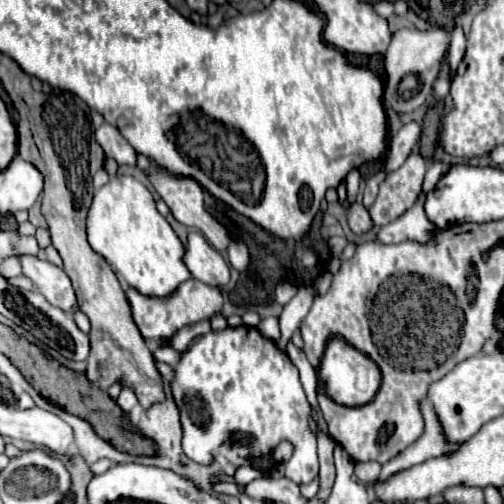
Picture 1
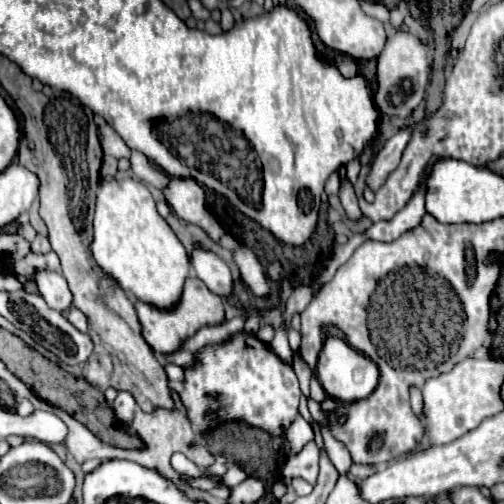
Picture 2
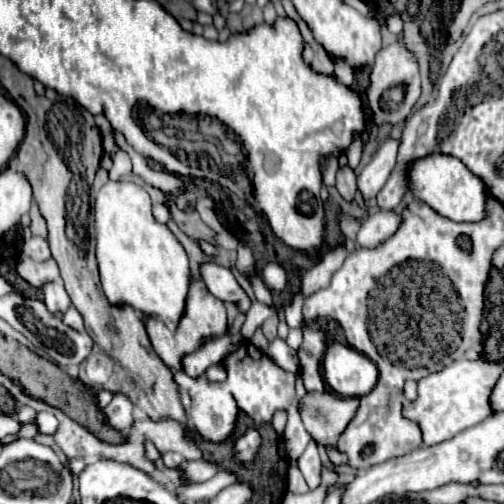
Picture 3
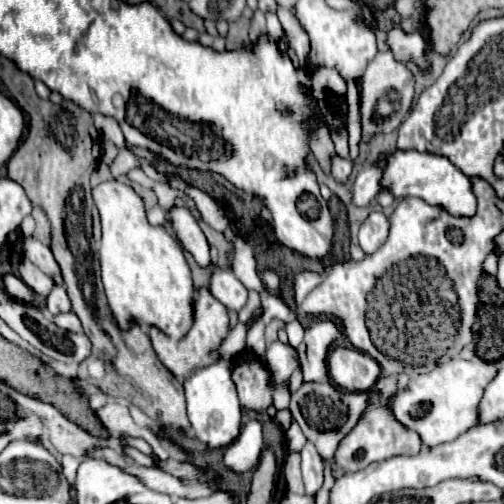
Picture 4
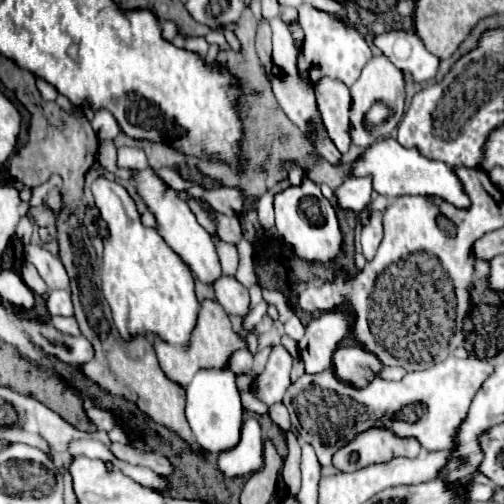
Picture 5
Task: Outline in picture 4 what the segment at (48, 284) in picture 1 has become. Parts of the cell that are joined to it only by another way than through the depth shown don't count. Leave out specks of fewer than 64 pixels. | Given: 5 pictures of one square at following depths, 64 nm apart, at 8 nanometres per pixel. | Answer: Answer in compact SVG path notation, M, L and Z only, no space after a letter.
M54 284L54 288L46 296L46 302L48 302L48 310L52 314L60 314L60 312L68 312L70 310L70 300L68 300L66 290L64 290L62 284Z

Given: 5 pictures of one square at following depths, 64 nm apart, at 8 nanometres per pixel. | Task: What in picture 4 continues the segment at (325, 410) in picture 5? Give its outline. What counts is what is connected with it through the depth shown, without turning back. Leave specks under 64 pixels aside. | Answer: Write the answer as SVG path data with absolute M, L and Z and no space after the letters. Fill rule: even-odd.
M454 358L446 364L440 364L428 374L420 374L410 380L408 390L398 390L392 398L394 416L410 430L418 432L424 446L432 448L442 442L450 442L462 432L478 424L480 418L480 396L484 388L494 380L498 368L480 358L460 360ZM304 382L302 388L292 394L290 412L298 420L304 436L316 446L320 456L326 460L332 460L342 436L346 436L358 422L364 406L366 406L366 400L368 400L366 392L362 392L362 394L342 392L330 382L322 382L322 384L306 384Z

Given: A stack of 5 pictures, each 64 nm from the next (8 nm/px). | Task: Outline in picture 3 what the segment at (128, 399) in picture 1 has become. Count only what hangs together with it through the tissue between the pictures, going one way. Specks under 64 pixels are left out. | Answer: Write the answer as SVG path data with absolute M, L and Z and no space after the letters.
M114 394L112 402L104 408L104 414L106 414L106 420L112 428L124 432L132 426L132 408L134 404L128 400L128 396L124 394Z

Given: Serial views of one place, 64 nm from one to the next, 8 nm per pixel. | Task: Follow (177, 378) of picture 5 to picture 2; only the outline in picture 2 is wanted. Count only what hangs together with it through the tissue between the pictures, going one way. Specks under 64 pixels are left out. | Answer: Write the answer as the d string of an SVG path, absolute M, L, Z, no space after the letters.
M188 278L182 290L182 296L178 304L172 310L162 310L162 308L152 308L150 304L144 304L140 300L134 302L138 320L142 324L142 336L144 340L152 346L154 352L158 354L168 354L174 350L180 350L180 342L192 336L198 328L202 326L218 326L224 322L224 306L222 298L210 292L202 280L198 278Z

